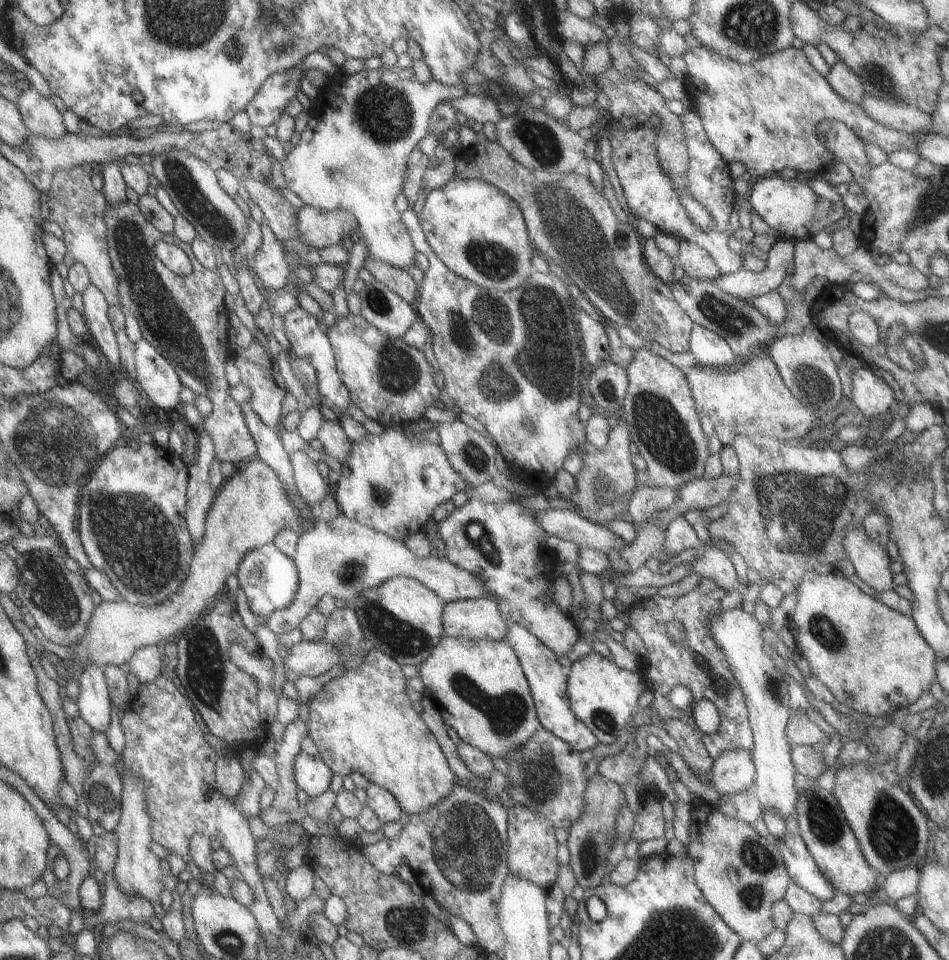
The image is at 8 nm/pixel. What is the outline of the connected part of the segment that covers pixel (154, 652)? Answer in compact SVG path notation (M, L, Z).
M146 645L137 648L126 661L128 673L134 676L140 684L149 683L160 676L163 670L163 656L156 645Z

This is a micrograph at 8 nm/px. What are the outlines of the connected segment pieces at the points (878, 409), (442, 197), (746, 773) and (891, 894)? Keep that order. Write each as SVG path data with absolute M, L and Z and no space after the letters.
M861 367L851 372L849 400L860 415L866 418L875 418L875 416L883 415L888 411L890 404L894 401L894 394L881 376L875 375L871 368L868 369L870 370Z
M451 176L444 183L446 184L426 194L417 217L425 243L431 252L449 272L480 288L499 291L518 288L534 271L530 262L534 252L527 238L522 214L515 202L505 192L485 180Z
M731 748L712 760L709 786L719 794L734 794L749 789L754 778L754 767L749 750Z
M906 867L885 874L881 889L877 896L891 903L915 894L919 882L918 867Z

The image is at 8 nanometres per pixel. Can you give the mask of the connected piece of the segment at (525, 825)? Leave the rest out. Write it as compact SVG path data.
M513 806L506 808L506 838L508 849L506 850L506 862L508 872L517 878L531 880L535 886L543 890L549 890L556 878L556 841L551 824L543 818L533 814L524 807Z

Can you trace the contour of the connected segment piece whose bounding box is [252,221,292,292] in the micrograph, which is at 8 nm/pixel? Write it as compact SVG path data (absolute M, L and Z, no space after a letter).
M263 221L261 228L261 244L255 250L253 256L253 272L263 285L263 288L271 288L276 292L285 286L289 278L290 270L287 252L281 248L271 228Z

